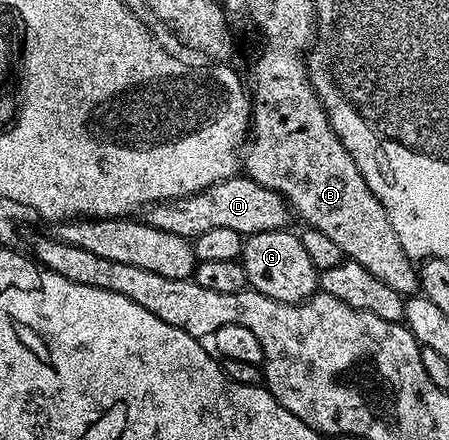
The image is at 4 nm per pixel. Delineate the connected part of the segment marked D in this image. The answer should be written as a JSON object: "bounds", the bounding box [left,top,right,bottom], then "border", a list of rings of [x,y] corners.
{"bounds":[141,177,293,240],"border":[[[246,177],[223,179],[209,185],[184,199],[166,199],[163,203],[152,203],[141,215],[142,222],[153,225],[153,229],[165,233],[177,233],[177,237],[194,240],[195,236],[208,229],[233,229],[244,237],[281,231],[293,219],[293,212],[273,189],[265,189],[257,181]]]}

